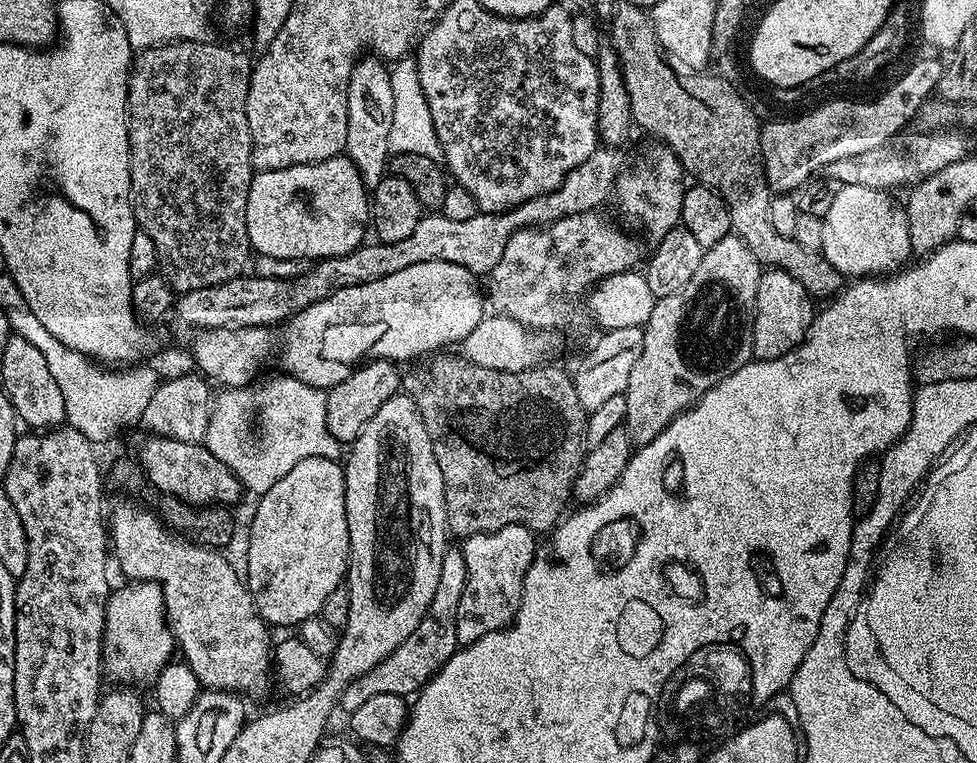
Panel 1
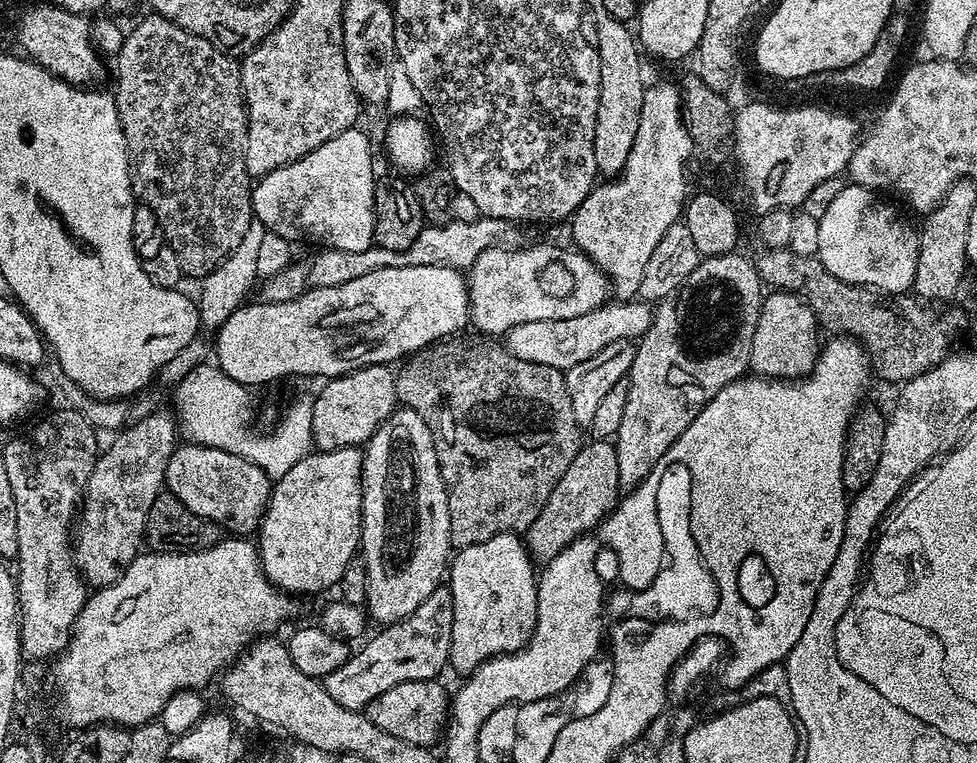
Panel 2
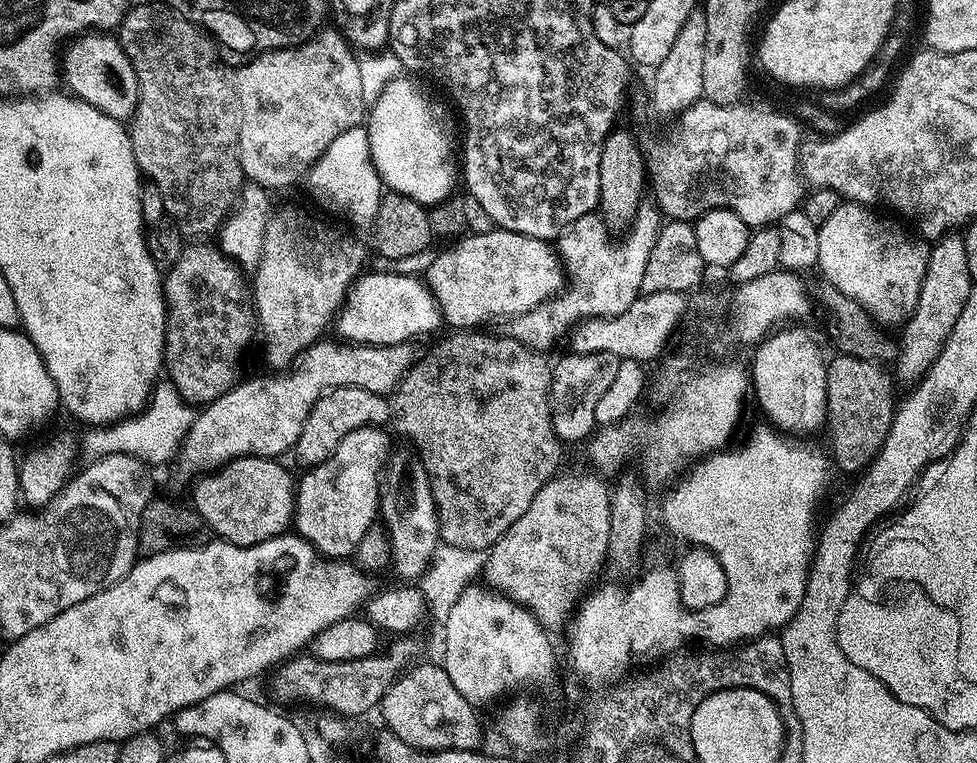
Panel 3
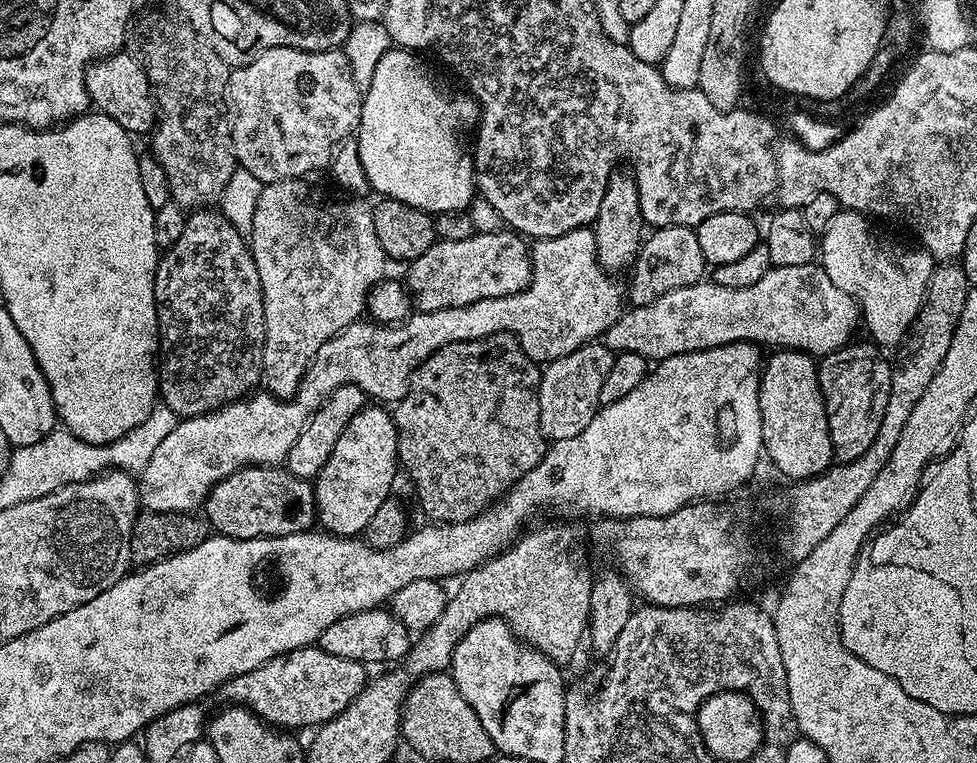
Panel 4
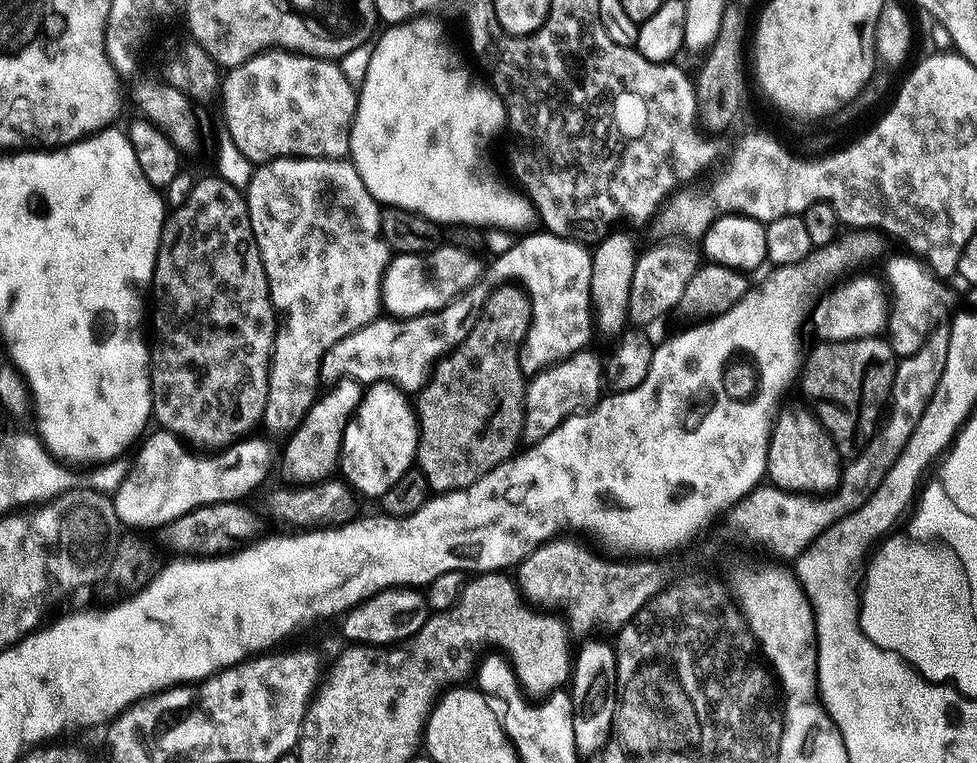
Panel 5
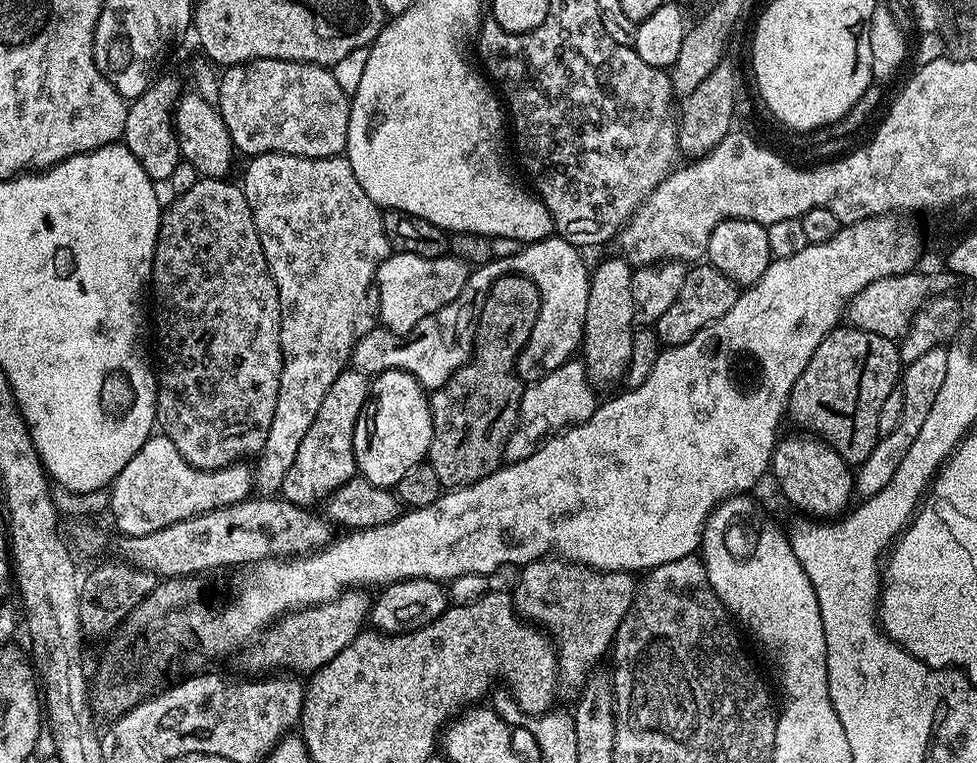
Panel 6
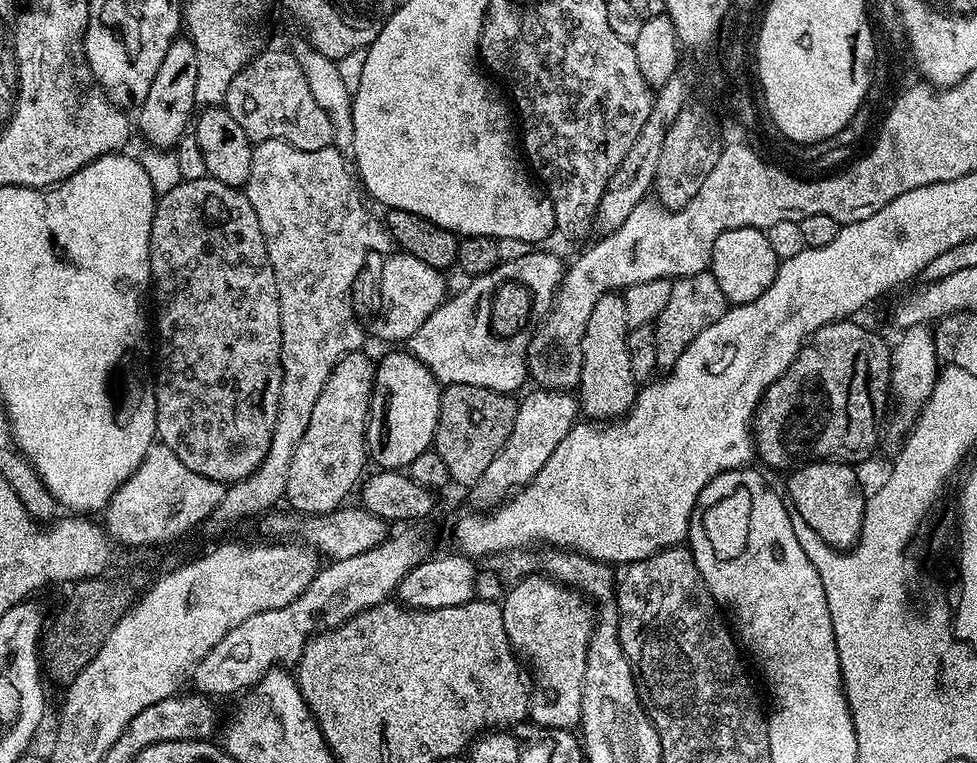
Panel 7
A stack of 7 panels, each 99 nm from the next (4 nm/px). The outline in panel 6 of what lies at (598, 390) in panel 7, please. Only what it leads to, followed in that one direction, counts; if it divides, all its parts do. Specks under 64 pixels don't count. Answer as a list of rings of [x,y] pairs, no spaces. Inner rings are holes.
[[[613,254],[609,260],[593,267],[588,282],[586,298],[586,322],[582,341],[582,359],[588,369],[588,379],[593,385],[620,384],[628,371],[632,333],[636,324],[636,307],[632,293],[633,265],[623,256]]]

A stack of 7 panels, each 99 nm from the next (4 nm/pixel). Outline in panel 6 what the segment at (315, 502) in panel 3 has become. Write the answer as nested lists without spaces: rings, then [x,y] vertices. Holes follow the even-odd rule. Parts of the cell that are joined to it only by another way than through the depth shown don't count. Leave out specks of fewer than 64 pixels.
[[[386,370],[371,381],[368,401],[360,413],[354,430],[354,458],[359,475],[365,476],[374,486],[395,489],[396,483],[410,470],[410,466],[421,463],[428,455],[432,437],[432,406],[429,393],[410,374],[402,370]]]

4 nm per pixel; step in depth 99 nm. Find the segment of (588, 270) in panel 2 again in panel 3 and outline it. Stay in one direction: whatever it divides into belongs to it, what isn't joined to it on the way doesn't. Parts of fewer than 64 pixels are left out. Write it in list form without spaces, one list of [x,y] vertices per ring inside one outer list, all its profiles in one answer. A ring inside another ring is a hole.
[[[492,230],[496,232],[480,232],[477,236],[473,234],[465,235],[463,238],[455,241],[456,248],[450,248],[446,252],[440,252],[437,255],[435,262],[428,268],[426,273],[426,283],[432,291],[432,295],[436,297],[436,301],[440,306],[440,313],[445,325],[449,324],[449,329],[452,330],[472,330],[477,326],[484,326],[487,320],[500,320],[503,316],[507,318],[515,318],[521,316],[524,312],[531,311],[539,304],[543,304],[547,300],[551,300],[565,287],[566,284],[566,269],[562,263],[561,257],[558,255],[557,249],[553,247],[547,240],[539,240],[533,236],[527,236],[515,230]]]

